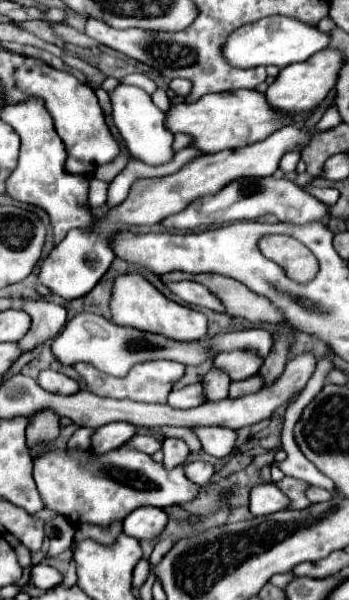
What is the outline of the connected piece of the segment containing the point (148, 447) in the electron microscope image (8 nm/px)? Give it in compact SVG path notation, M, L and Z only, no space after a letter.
M136 433L136 435L134 435L126 445L132 447L132 449L136 449L136 451L148 453L148 455L156 453L156 451L162 447L160 441L156 441L154 437L150 437L150 435L140 435L140 433Z

